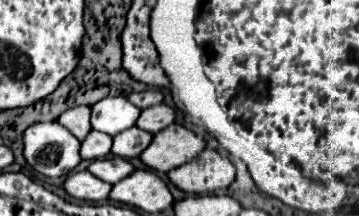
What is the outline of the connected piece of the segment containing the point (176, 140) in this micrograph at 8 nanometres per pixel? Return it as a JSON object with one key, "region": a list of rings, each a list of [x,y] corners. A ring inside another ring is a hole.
{"region":[[[170,124],[154,134],[150,146],[140,154],[140,160],[154,172],[170,172],[206,148],[206,142],[180,124]]]}

